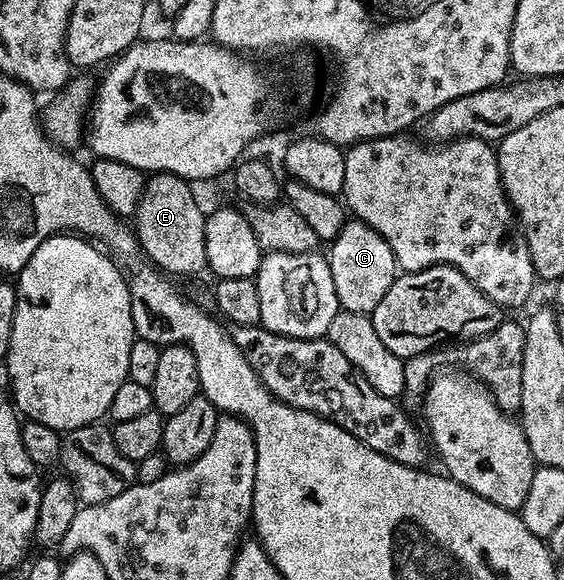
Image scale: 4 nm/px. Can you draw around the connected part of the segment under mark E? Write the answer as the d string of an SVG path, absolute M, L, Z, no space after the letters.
M152 174L144 183L142 200L134 215L140 247L153 266L165 275L196 274L207 267L204 220L206 210L196 203L196 194L185 179L173 174Z

